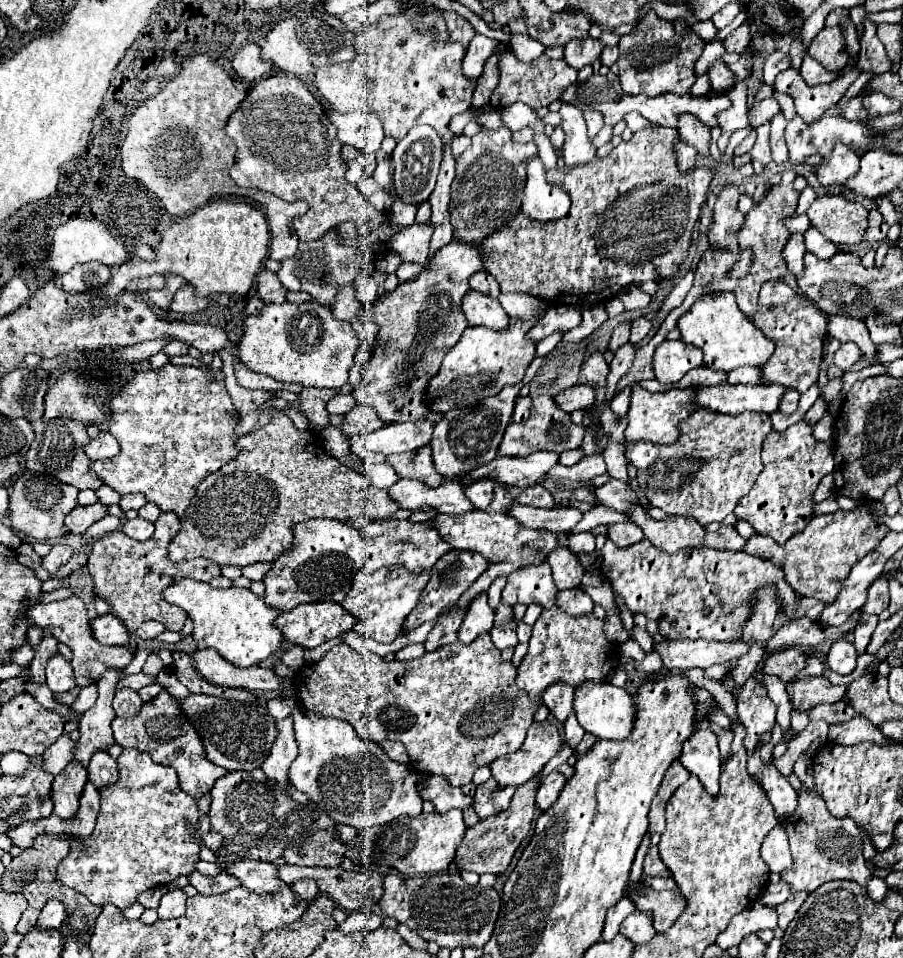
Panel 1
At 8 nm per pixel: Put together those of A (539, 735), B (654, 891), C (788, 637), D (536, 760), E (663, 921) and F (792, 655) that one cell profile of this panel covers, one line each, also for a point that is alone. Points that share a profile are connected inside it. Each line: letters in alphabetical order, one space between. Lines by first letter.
A D
B E
C
F

